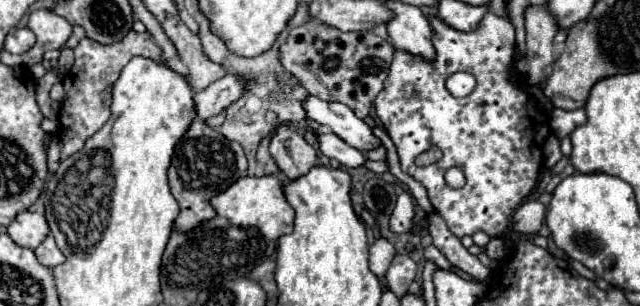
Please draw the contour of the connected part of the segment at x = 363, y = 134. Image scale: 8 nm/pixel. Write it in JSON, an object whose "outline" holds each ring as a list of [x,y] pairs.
{"outline":[[[309,96],[305,102],[305,110],[309,118],[319,122],[321,126],[327,126],[327,130],[337,134],[341,140],[363,154],[381,146],[381,140],[373,134],[373,128],[357,118],[355,112],[341,102],[325,102]]]}

